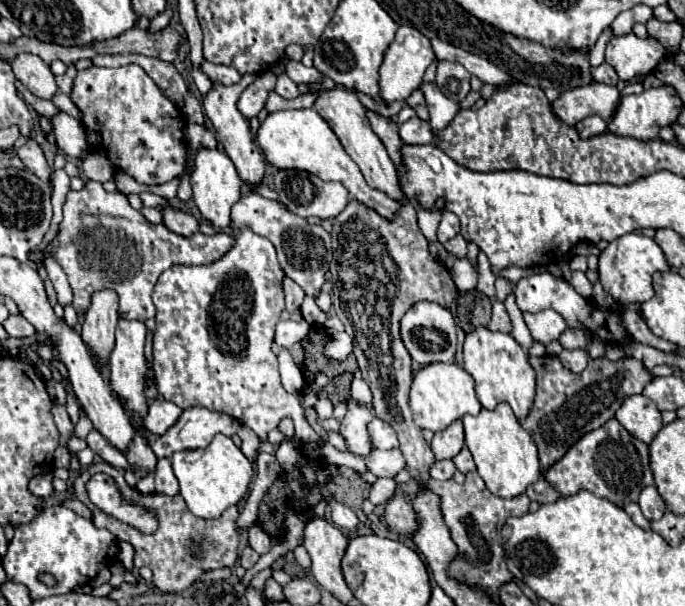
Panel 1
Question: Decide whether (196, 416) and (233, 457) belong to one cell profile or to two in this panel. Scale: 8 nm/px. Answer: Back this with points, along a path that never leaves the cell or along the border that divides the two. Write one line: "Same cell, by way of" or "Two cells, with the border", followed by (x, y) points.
Two cells, with the border (170, 458), (179, 451), (205, 449), (213, 440), (213, 437), (219, 433), (231, 437)

